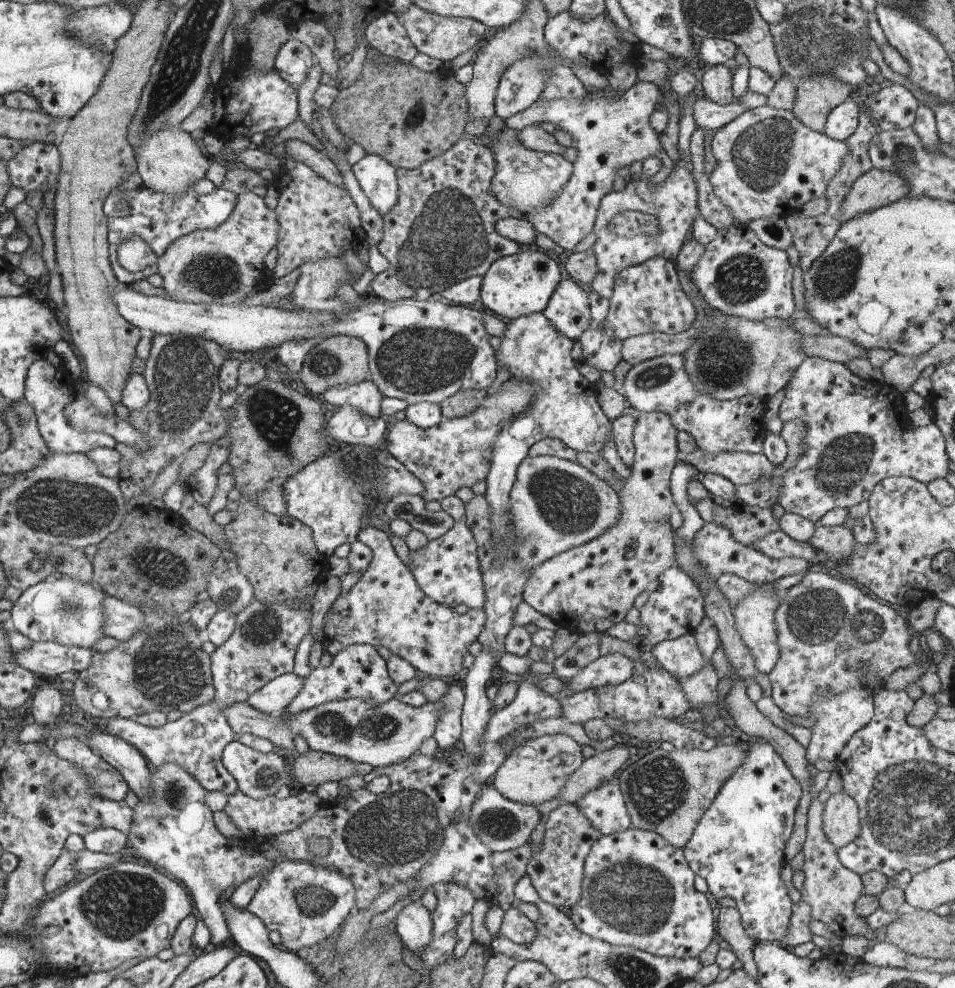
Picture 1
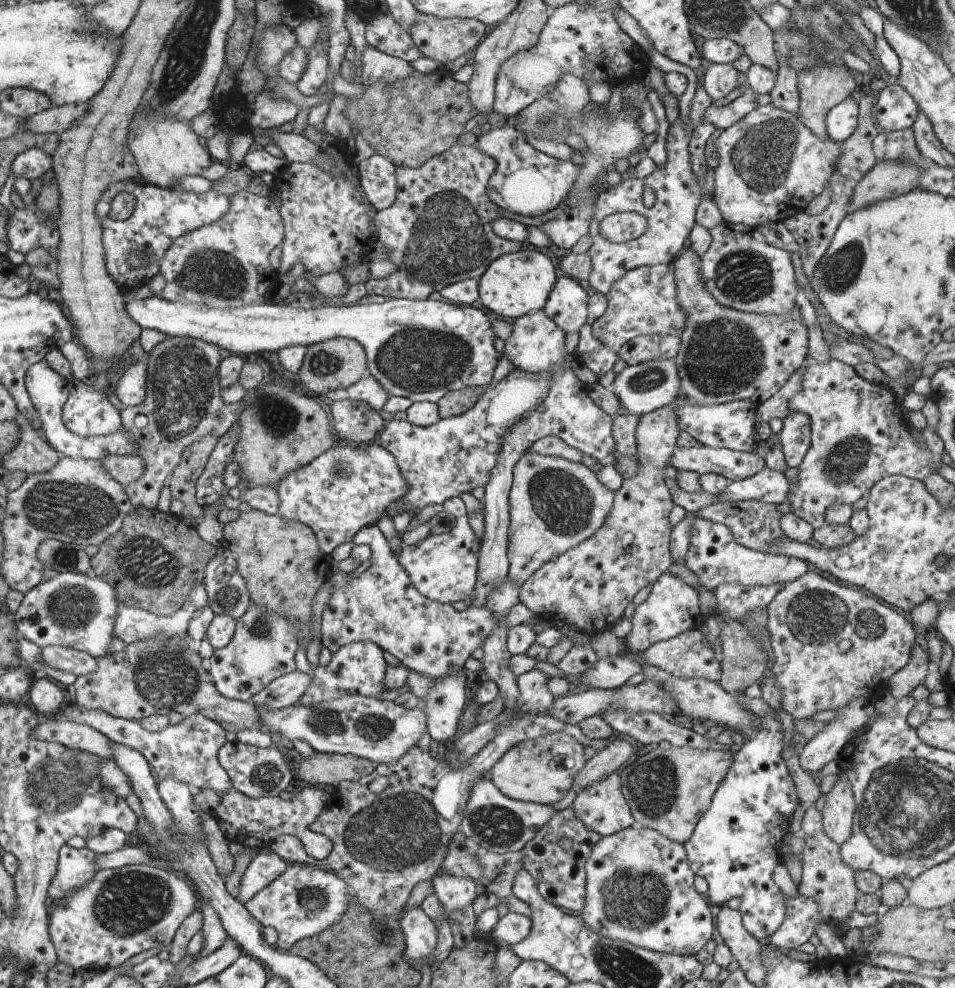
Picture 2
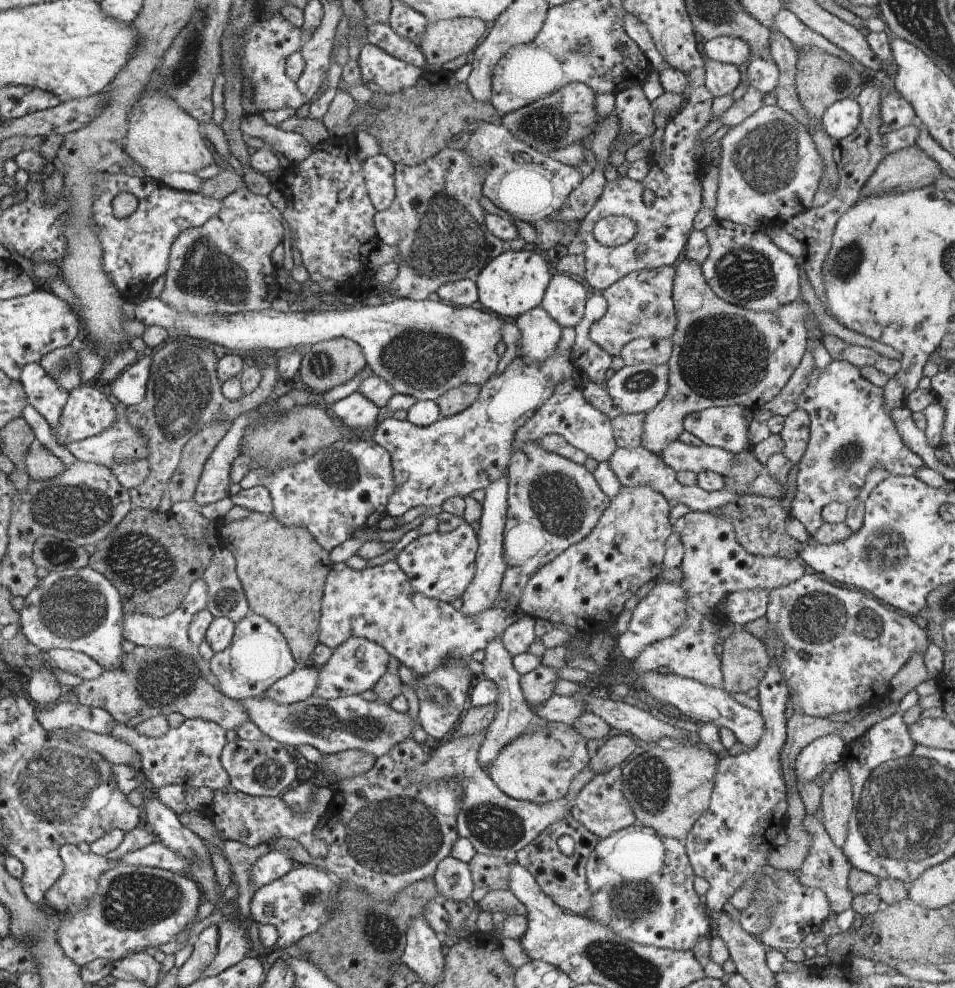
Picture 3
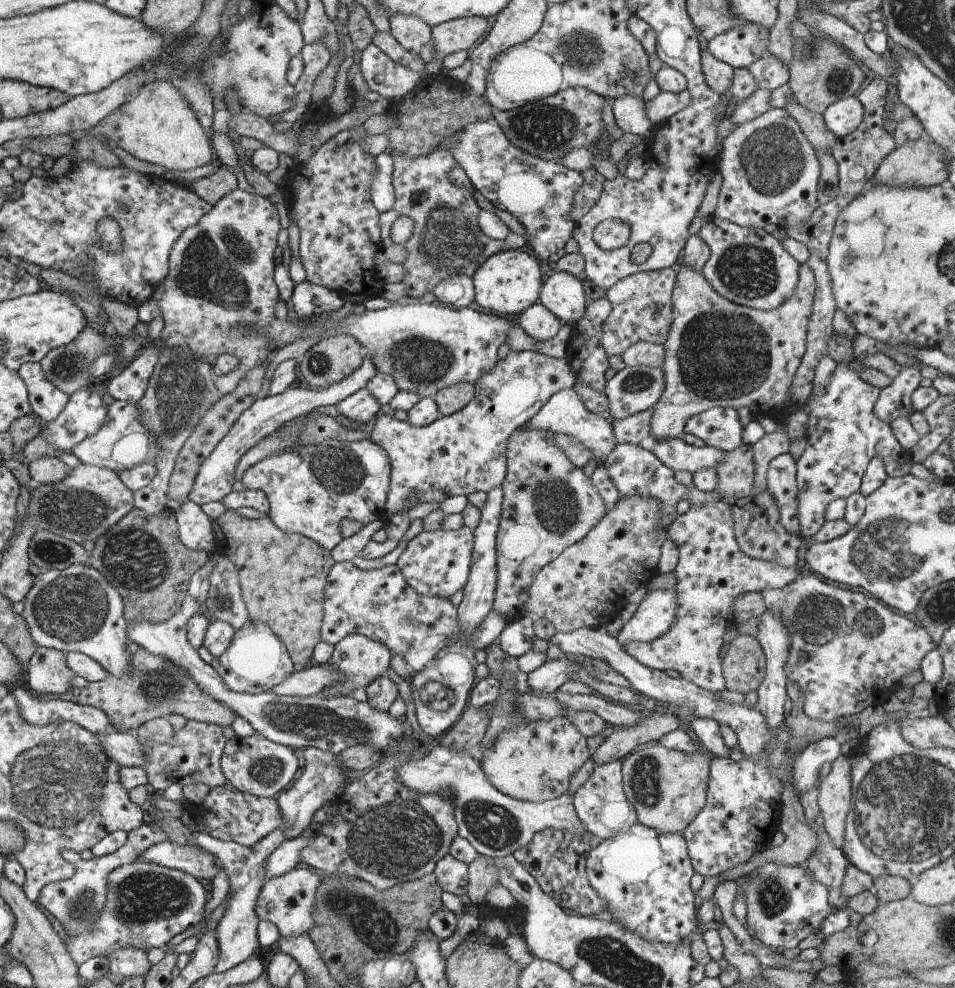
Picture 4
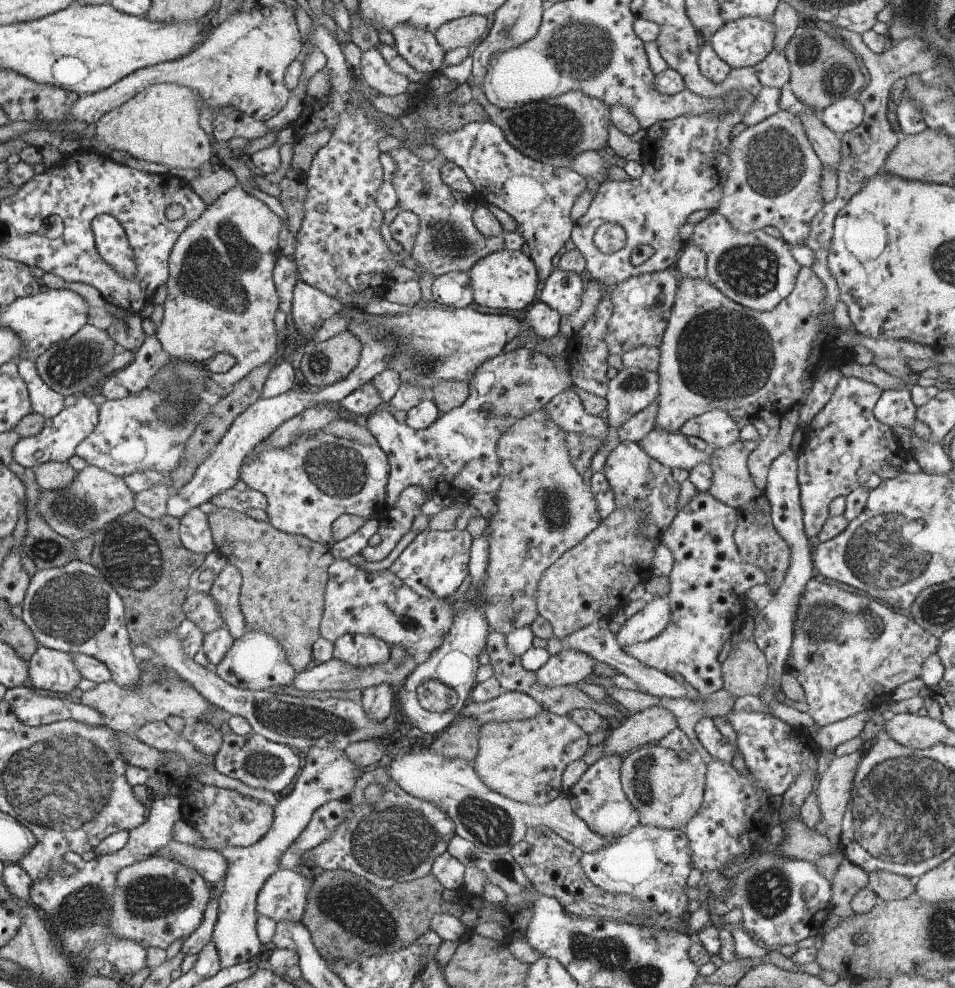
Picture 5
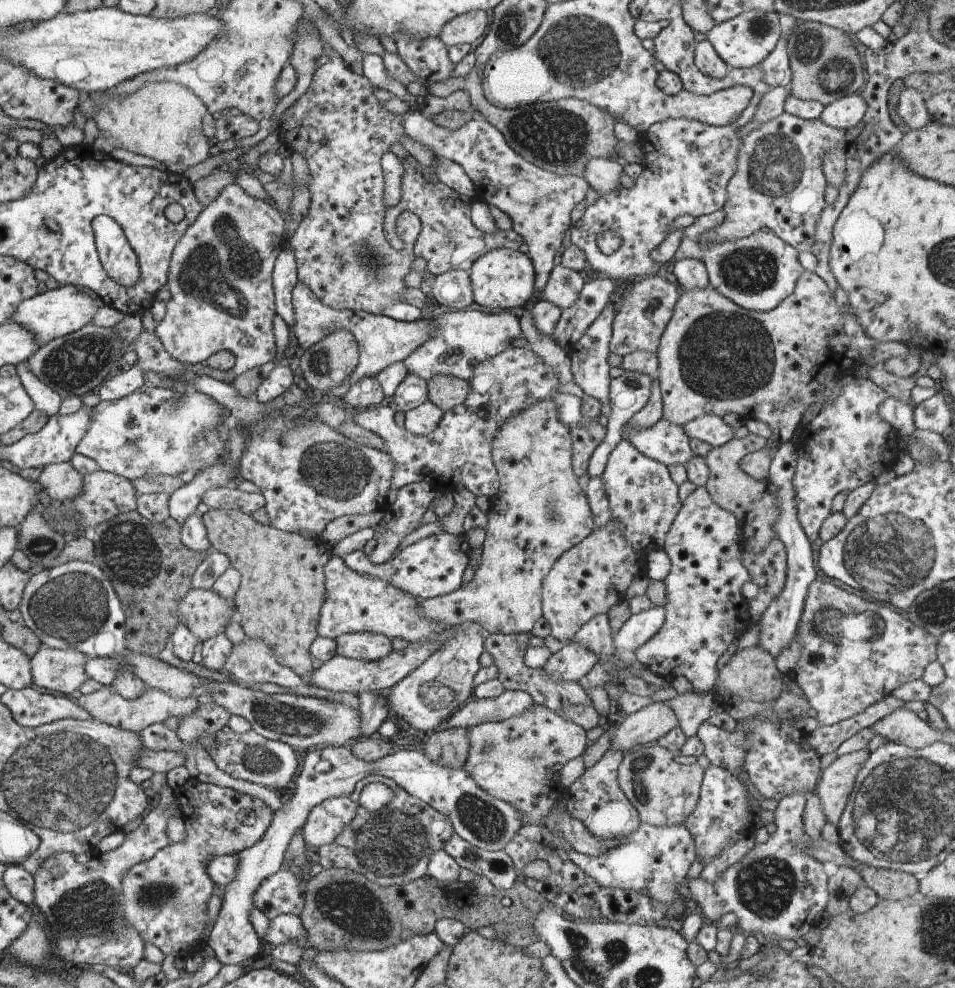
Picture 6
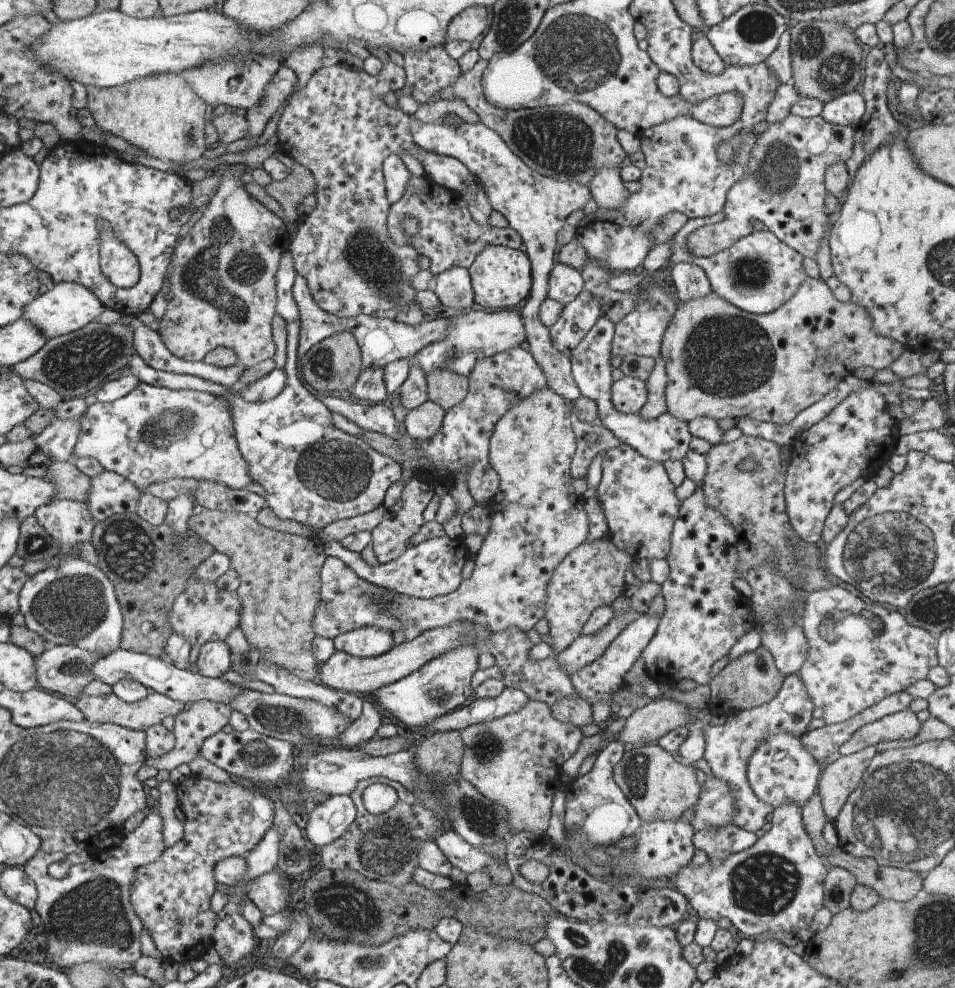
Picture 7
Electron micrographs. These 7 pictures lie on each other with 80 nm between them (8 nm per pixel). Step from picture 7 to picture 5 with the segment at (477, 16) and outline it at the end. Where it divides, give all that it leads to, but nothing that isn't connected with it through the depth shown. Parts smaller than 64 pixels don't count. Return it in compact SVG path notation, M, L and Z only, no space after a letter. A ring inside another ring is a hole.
M470 15L445 22L438 30L435 37L439 45L448 52L458 47L469 47L482 40L488 32L486 15Z

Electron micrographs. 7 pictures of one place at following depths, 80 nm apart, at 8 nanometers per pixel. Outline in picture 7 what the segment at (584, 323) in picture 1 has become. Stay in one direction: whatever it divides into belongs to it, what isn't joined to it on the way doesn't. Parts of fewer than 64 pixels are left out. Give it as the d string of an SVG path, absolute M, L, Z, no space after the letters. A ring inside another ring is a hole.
M564 263L554 264L549 274L548 297L564 306L583 291L581 272Z

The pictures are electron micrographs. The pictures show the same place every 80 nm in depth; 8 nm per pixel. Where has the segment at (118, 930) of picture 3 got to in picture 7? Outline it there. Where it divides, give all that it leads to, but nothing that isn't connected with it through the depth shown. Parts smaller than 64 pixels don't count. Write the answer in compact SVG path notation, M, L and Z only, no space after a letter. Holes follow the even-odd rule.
M192 774L189 778L180 782L180 784L175 785L177 806L185 813L186 818L183 825L183 838L172 847L167 848L156 862L147 864L138 870L136 874L137 879L132 886L131 896L132 904L137 915L143 918L144 926L146 927L146 930L149 930L150 936L153 938L154 944L165 962L169 961L171 958L178 958L178 956L188 954L188 950L192 950L192 948L198 948L198 950L201 950L201 954L203 954L203 946L208 946L208 944L210 944L212 934L215 934L218 922L217 913L210 908L210 898L212 898L212 894L214 894L214 890L216 890L216 882L214 882L216 865L220 864L220 862L228 857L244 857L247 855L258 843L262 842L264 835L266 835L268 830L275 825L276 804L266 794L266 792L274 792L275 788L263 786L258 786L258 788L262 788L262 790L249 789L240 783L220 783L217 781L204 780L203 777L197 777Z

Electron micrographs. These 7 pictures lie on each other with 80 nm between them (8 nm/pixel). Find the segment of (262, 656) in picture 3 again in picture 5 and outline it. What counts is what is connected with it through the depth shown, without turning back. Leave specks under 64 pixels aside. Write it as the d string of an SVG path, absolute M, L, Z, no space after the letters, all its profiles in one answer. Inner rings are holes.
M249 628L240 638L235 639L223 662L213 669L231 685L253 691L263 691L272 686L289 686L298 674L287 661L287 655L279 641L262 630L251 631Z

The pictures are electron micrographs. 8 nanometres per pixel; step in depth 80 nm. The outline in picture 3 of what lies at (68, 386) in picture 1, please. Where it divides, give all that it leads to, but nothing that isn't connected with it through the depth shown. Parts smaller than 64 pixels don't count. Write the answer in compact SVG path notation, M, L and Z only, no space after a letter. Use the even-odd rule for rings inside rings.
M38 363L27 364L19 380L25 388L27 402L30 403L48 422L55 425L61 410L66 404L69 392L64 390ZM119 403L117 406L114 406L114 408L116 410L117 419L112 426L103 430L100 434L70 443L69 445L64 445L65 448L73 453L78 461L96 463L97 465L104 465L110 469L116 463L130 462L136 459L147 459L148 455L151 454L149 451L148 438L128 420L127 406Z

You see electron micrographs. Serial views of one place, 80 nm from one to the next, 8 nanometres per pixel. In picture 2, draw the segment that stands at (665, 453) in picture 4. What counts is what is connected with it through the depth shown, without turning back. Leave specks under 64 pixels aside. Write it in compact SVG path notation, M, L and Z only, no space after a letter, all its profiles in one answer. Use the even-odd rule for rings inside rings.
M702 444L674 447L669 464L678 472L716 473L730 482L747 479L766 468L765 459L756 452L745 453Z

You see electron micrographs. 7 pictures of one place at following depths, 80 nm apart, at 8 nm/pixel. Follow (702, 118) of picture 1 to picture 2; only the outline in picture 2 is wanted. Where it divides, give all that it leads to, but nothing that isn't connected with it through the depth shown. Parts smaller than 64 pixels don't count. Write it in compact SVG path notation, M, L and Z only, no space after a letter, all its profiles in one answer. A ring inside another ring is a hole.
M751 88L745 90L737 99L727 105L711 104L704 113L703 122L714 124L716 128L727 129L740 122L748 113L751 113L758 103L758 94Z

